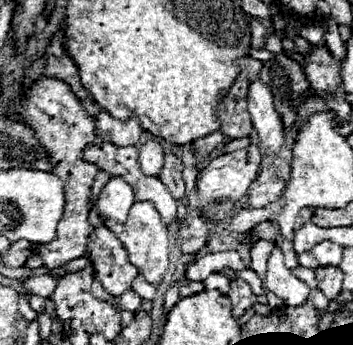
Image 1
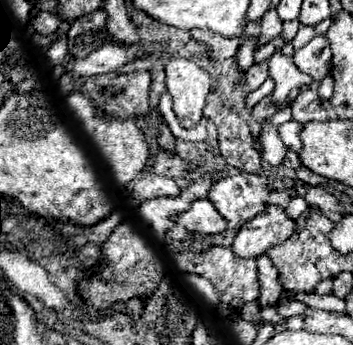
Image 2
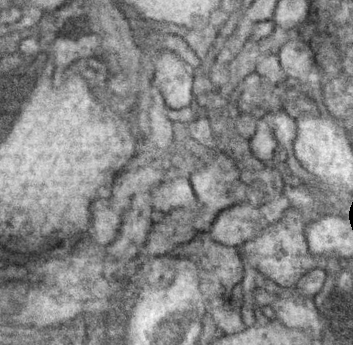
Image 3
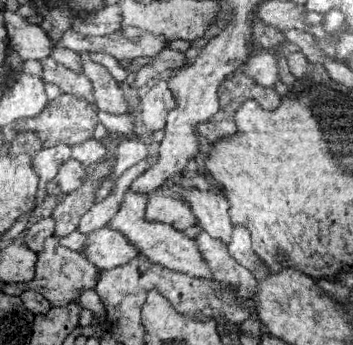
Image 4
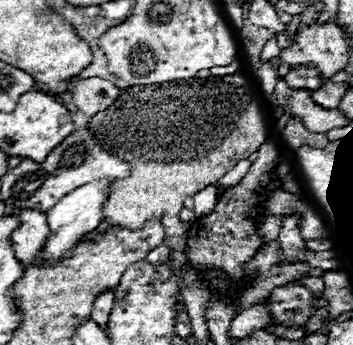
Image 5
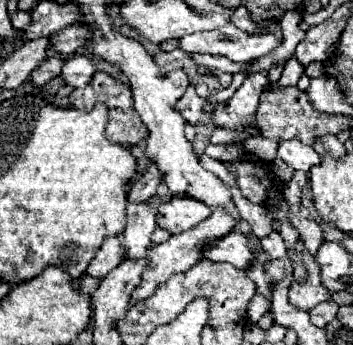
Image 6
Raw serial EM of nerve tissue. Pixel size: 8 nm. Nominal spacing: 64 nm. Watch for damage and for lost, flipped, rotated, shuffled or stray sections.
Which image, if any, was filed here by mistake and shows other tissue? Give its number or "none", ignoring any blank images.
5

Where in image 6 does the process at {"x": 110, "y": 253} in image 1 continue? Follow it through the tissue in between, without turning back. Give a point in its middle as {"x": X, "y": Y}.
{"x": 234, "y": 249}

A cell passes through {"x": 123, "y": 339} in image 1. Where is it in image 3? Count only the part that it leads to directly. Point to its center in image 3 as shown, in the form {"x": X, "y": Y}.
{"x": 300, "y": 198}

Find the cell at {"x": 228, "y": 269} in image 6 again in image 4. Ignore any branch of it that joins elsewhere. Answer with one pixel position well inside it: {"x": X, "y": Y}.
{"x": 122, "y": 292}

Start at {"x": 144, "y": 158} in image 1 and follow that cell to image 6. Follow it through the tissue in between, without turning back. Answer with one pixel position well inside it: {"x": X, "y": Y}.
{"x": 142, "y": 219}

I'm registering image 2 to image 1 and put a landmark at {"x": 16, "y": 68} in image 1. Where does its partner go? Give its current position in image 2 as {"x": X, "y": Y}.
{"x": 98, "y": 271}

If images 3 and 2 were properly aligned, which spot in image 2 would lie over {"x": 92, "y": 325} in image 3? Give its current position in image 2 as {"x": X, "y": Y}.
{"x": 148, "y": 308}

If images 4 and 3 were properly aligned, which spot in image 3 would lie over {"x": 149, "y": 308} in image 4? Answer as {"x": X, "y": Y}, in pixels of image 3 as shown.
{"x": 190, "y": 287}

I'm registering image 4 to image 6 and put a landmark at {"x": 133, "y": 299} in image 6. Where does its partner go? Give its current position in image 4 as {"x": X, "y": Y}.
{"x": 223, "y": 293}

